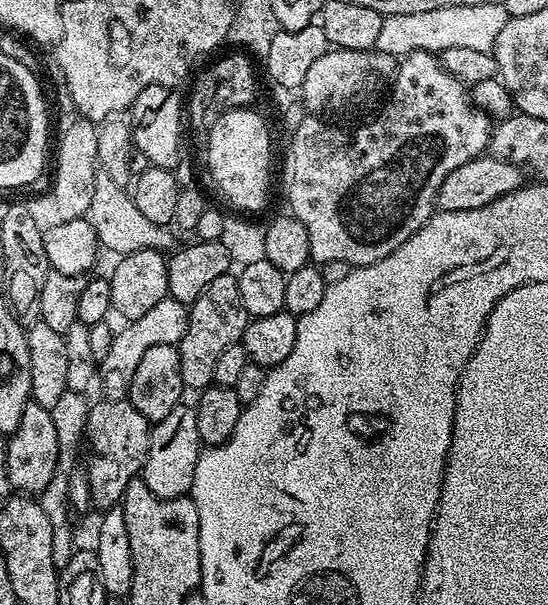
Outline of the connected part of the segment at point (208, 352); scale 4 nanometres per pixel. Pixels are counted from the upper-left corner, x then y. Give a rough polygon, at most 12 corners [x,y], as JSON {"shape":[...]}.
{"shape":[[237,275],[188,307],[178,343],[185,391],[213,385],[249,321]]}

